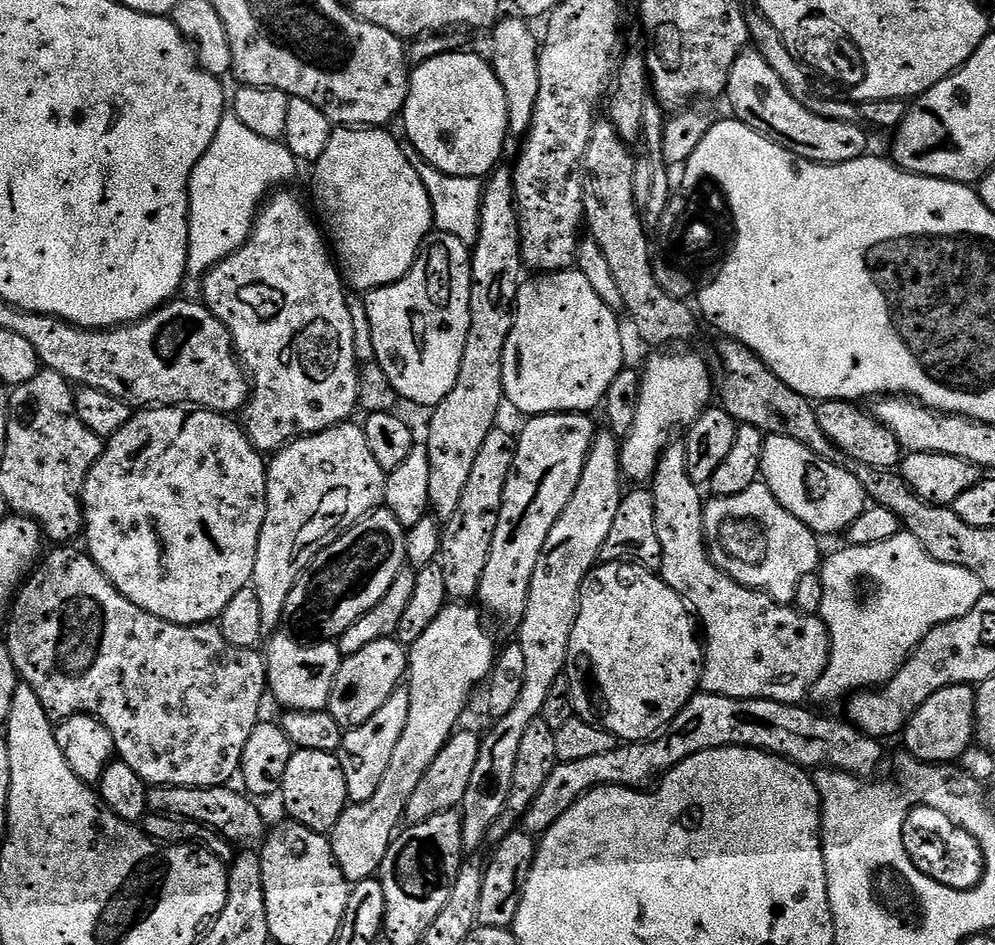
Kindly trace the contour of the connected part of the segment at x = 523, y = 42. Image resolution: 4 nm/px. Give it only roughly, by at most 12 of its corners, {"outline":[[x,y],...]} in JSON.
{"outline":[[510,16],[491,29],[490,63],[508,130],[523,138],[538,100],[538,36]]}

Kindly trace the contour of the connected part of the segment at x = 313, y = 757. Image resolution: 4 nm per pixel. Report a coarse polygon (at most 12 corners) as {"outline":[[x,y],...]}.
{"outline":[[295,749],[278,796],[331,833],[350,803],[339,755]]}

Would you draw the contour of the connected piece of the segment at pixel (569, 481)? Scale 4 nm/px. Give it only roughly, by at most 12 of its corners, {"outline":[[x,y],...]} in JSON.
{"outline":[[534,416],[516,436],[478,593],[512,630],[578,490],[592,418]]}

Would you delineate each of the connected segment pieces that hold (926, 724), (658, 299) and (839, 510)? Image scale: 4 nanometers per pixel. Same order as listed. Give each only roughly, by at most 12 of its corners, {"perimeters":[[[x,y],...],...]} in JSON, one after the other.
{"perimeters":[[[976,688],[938,690],[910,718],[913,761],[948,766],[973,747]],[[611,120],[586,146],[584,219],[623,311],[656,344],[696,332],[659,282],[634,198],[637,157]],[[768,436],[760,475],[811,532],[866,507],[858,478],[802,442]]]}

